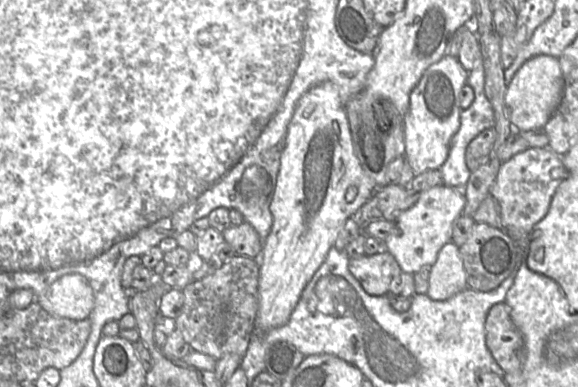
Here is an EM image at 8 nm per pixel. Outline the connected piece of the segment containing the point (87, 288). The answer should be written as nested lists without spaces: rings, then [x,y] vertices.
[[[66,274],[54,281],[36,302],[48,313],[72,320],[89,317],[95,298],[89,281],[80,274]]]

